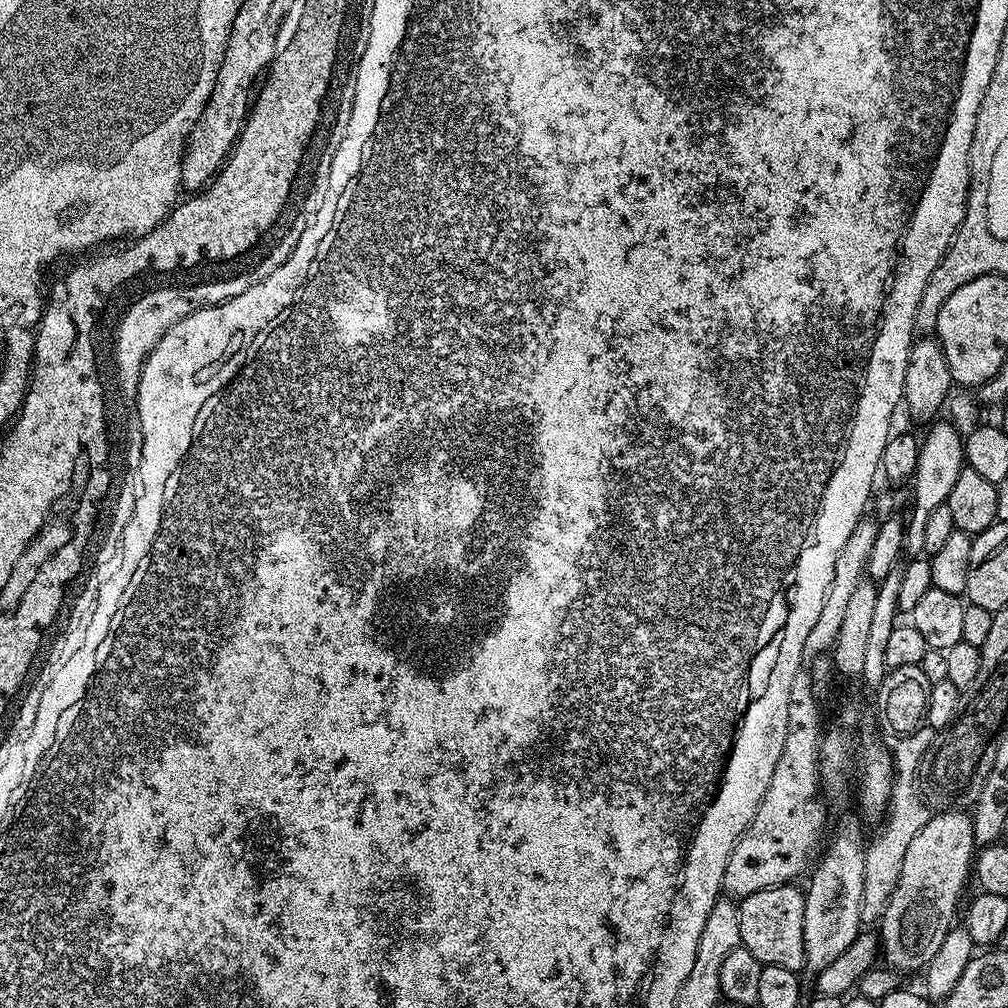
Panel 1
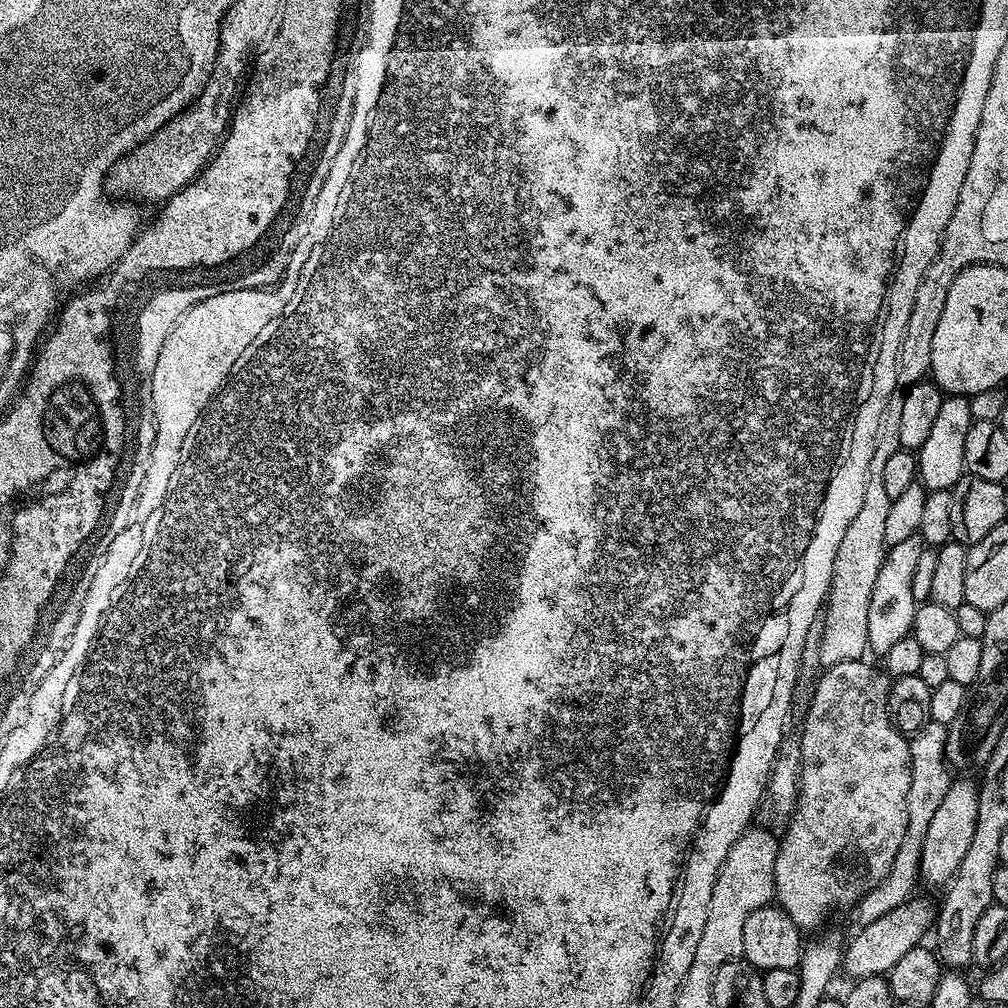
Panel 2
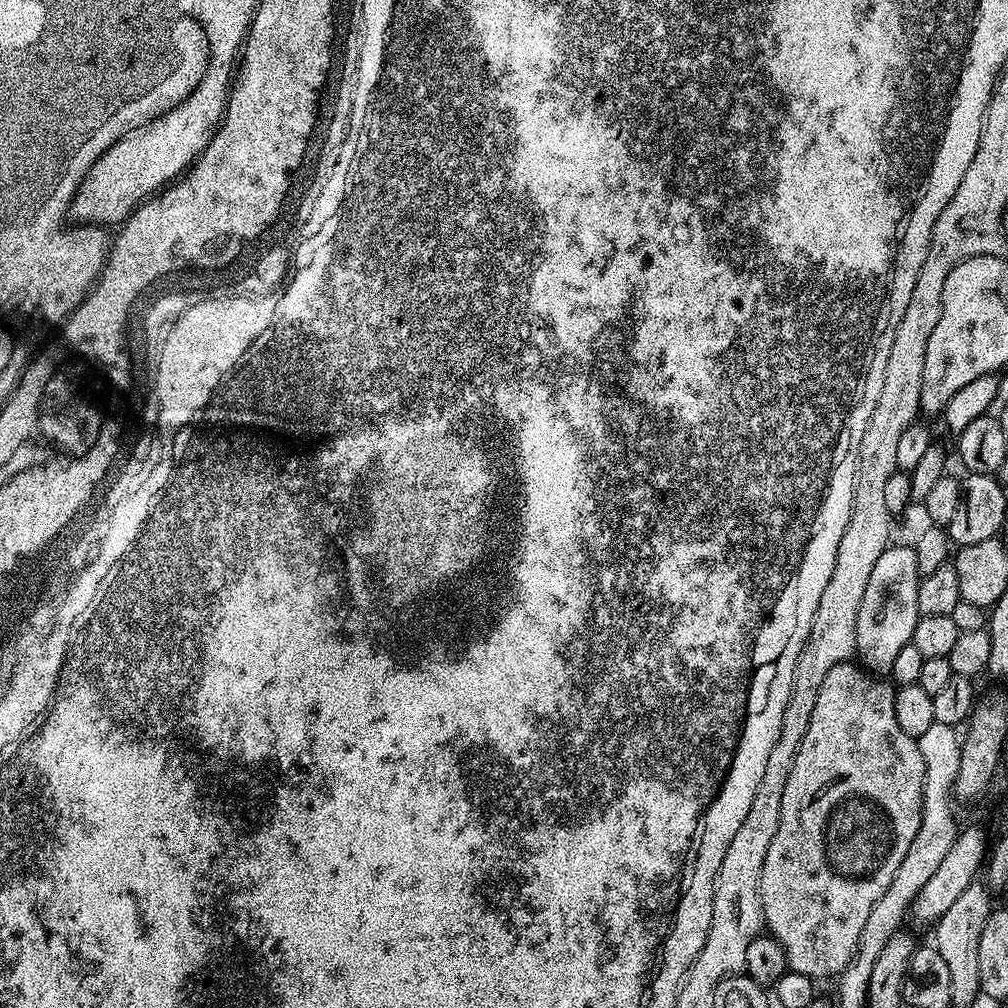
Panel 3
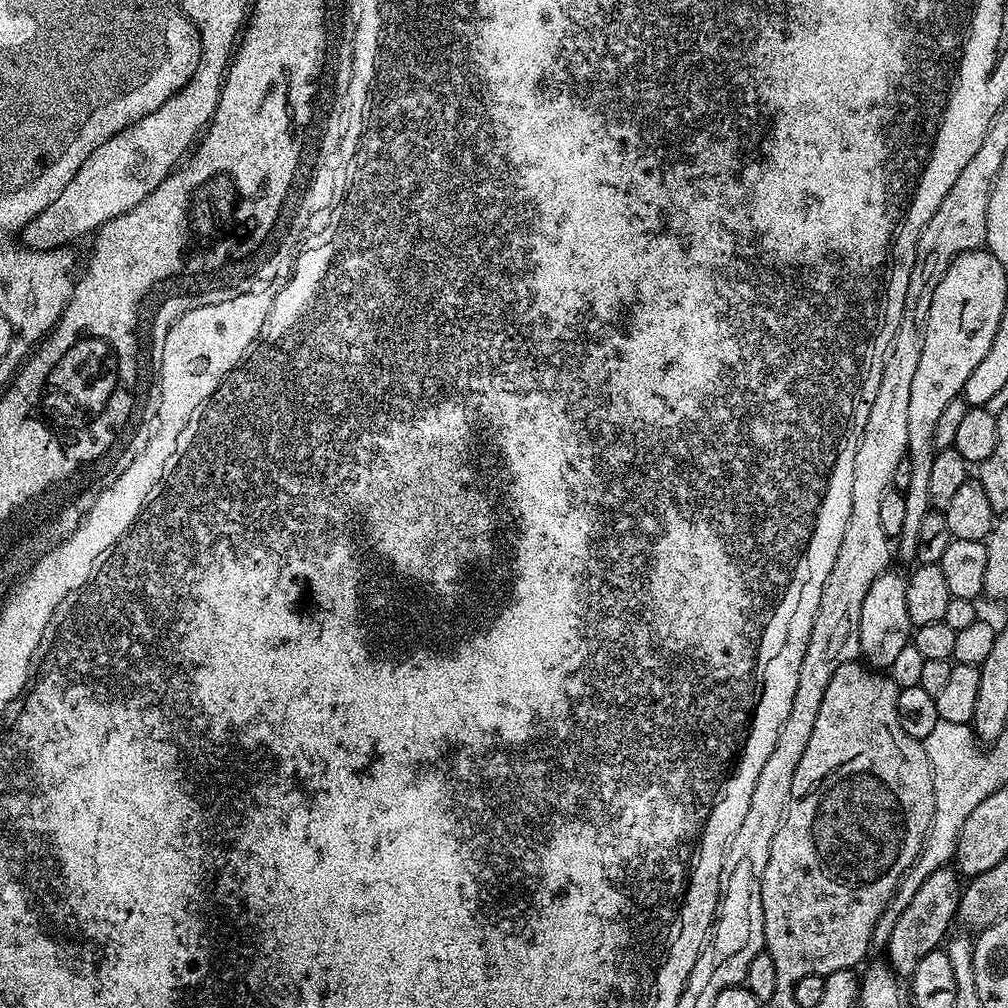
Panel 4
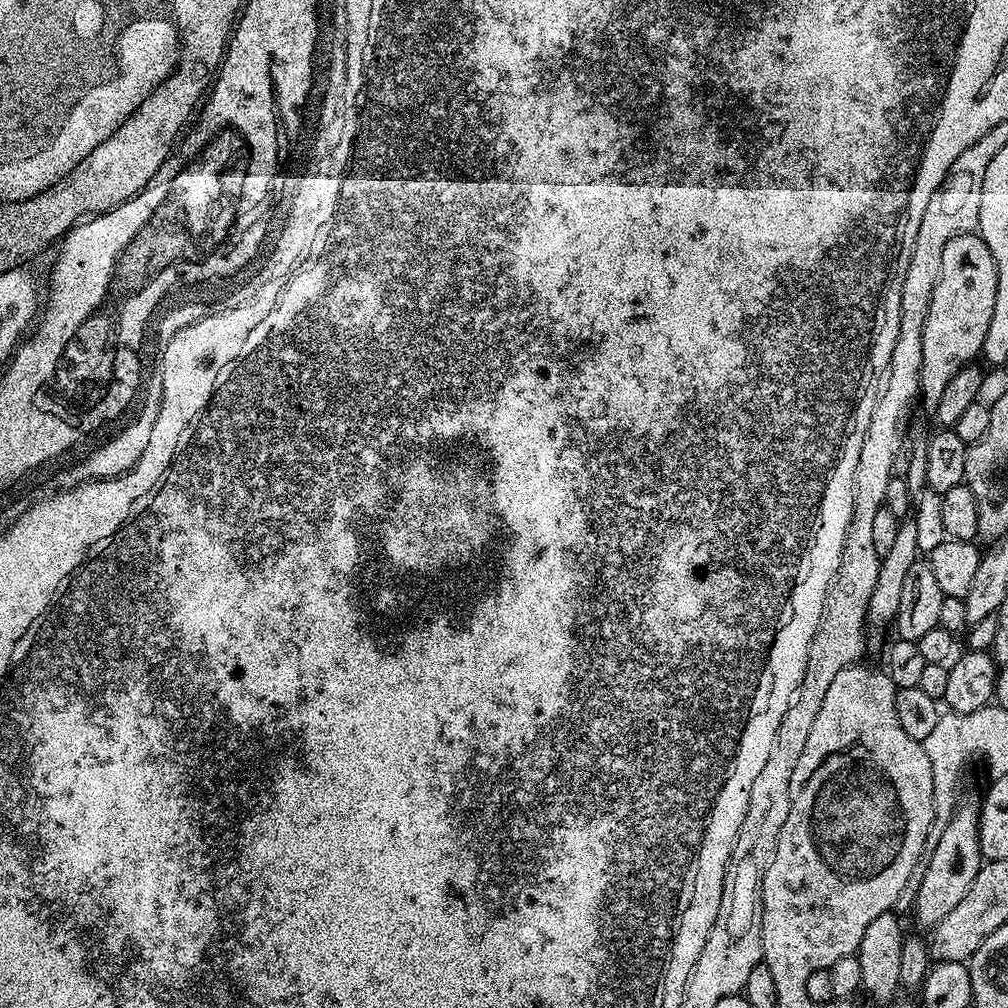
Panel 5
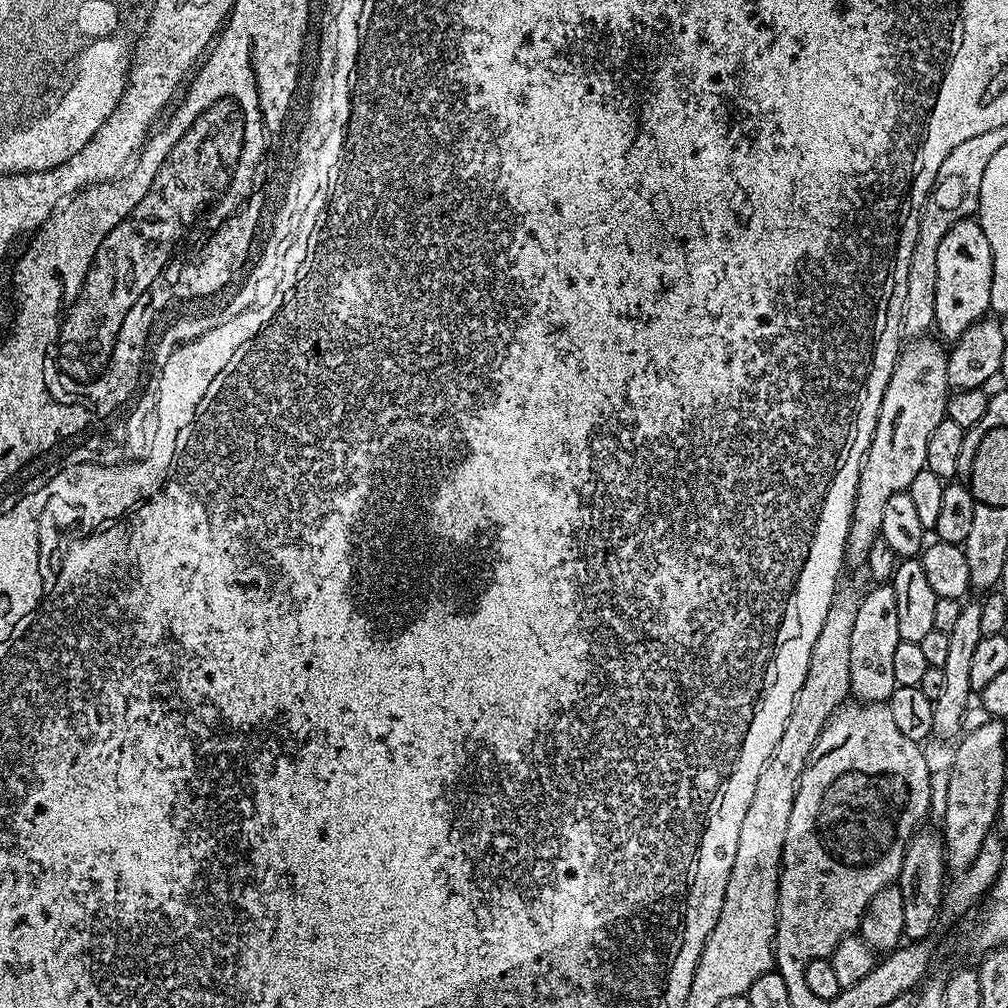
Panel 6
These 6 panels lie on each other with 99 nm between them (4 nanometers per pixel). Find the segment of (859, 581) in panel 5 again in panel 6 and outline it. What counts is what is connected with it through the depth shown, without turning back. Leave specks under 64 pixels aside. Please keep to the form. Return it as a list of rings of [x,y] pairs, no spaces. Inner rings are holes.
[[[837,594],[833,598],[830,610],[826,614],[826,622],[822,622],[818,642],[814,642],[814,650],[802,690],[796,696],[782,736],[812,736],[813,742],[816,742],[834,710],[847,701],[851,693],[849,686],[850,633],[854,631],[857,603],[855,595],[852,597]]]

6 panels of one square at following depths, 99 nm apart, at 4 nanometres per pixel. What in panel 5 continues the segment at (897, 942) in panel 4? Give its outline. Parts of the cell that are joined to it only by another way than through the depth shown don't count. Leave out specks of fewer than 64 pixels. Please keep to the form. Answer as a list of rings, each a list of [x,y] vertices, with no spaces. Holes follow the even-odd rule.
[[[967,798],[961,799],[946,830],[942,832],[938,842],[931,845],[923,865],[924,873],[922,868],[918,876],[920,889],[916,892],[916,920],[925,930],[931,930],[938,922],[942,922],[942,918],[946,918],[946,914],[950,914],[950,910],[954,910],[954,906],[962,902],[962,897],[969,892],[974,878],[978,878],[978,870],[982,863],[978,842],[979,829],[980,804]]]

